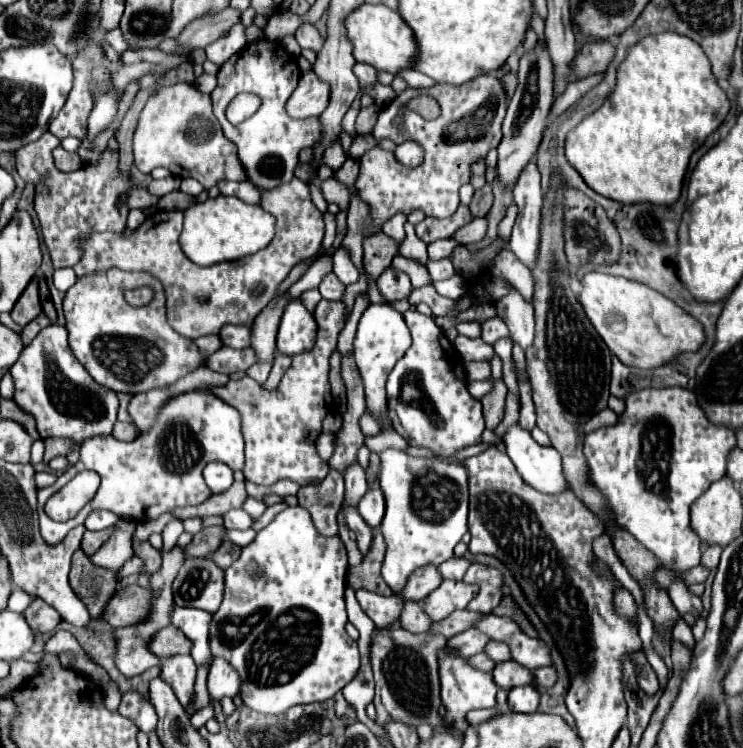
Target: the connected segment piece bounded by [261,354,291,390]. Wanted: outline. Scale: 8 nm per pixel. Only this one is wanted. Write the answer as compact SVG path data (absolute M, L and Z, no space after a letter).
M277 354L275 356L275 360L273 360L273 368L271 368L271 374L269 374L269 378L267 378L267 382L265 384L261 384L263 388L267 388L267 390L275 390L277 388L277 384L279 384L279 380L283 378L283 374L285 374L285 370L291 366L291 358L289 356L285 356L285 354Z

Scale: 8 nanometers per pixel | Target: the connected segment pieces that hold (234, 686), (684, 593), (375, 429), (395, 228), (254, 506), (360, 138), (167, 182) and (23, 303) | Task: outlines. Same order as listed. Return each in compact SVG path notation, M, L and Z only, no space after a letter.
M215 658L209 670L209 678L207 678L207 688L209 688L209 696L219 700L223 696L235 696L239 692L239 674L237 670L225 660L225 658Z
M677 580L677 582L673 582L669 586L669 598L671 598L671 602L675 604L675 608L679 610L681 616L689 612L695 618L701 618L701 612L703 612L701 598L699 596L693 596L681 580Z
M363 414L361 420L359 420L359 424L361 424L361 430L363 430L365 436L375 436L375 434L379 434L379 426L377 426L377 422L375 422L369 414Z
M397 212L395 216L389 218L387 224L383 224L383 232L387 236L393 236L395 240L403 240L405 238L405 230L403 230L405 222L407 222L407 216L403 212Z
M247 498L245 500L245 504L243 504L243 510L255 520L255 518L259 518L263 512L265 512L265 504L261 502L261 500L255 500L255 498Z
M371 134L358 135L355 140L352 141L351 150L349 150L349 156L353 160L359 160L359 156L363 156L367 150L371 150L373 146L377 146L377 140L371 136Z
M169 176L169 178L163 178L163 180L153 180L149 184L149 190L151 190L151 194L165 196L171 190L179 190L179 184L181 184L181 178L179 176Z
M33 278L29 282L29 286L25 288L25 292L21 294L21 298L17 300L15 308L11 310L11 318L19 324L25 326L31 320L35 320L41 314L41 302L39 302L39 290L37 290L37 278Z

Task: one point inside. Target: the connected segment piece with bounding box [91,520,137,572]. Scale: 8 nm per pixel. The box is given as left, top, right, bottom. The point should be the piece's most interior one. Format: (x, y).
(113, 554)

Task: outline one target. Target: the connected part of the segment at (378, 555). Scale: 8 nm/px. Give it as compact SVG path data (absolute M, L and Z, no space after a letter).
M379 528L373 530L373 542L365 554L363 564L357 570L349 568L349 584L351 586L367 586L367 590L381 594L381 596L391 596L393 592L387 588L385 580L381 578L381 560L385 556L385 540L379 532Z

